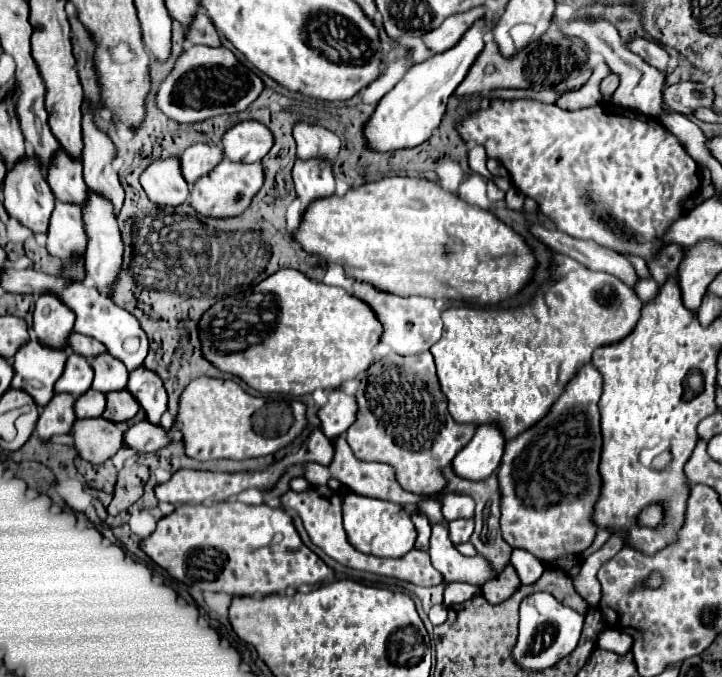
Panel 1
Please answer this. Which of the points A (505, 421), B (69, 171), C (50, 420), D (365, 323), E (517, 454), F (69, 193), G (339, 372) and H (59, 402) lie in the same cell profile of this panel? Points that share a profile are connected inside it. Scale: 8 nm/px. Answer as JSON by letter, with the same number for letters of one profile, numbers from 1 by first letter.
{"A":1,"B":2,"C":3,"D":4,"E":5,"F":2,"G":4,"H":3}

